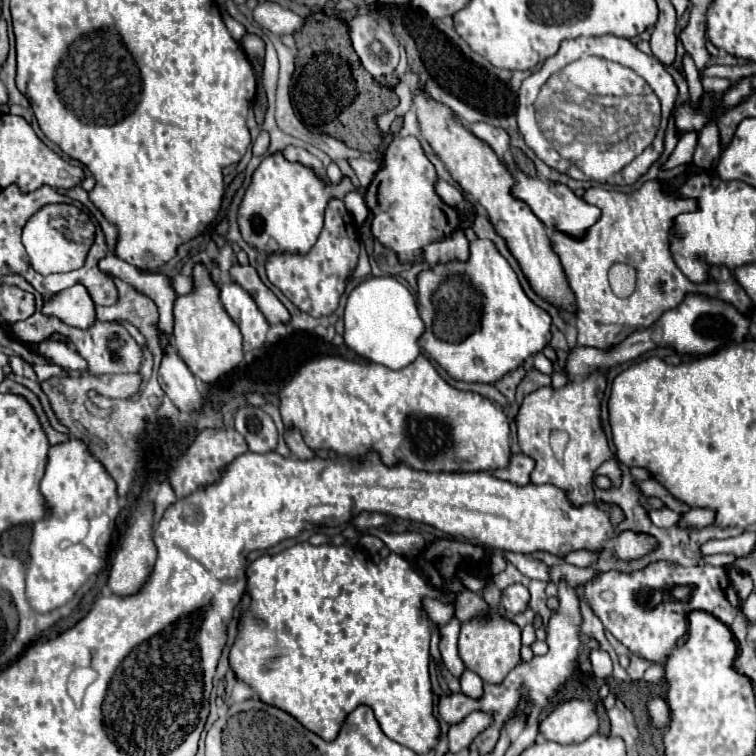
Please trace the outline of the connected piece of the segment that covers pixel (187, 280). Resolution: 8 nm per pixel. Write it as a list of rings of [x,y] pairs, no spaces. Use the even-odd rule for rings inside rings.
[[[178,273],[178,275],[172,277],[172,287],[178,295],[188,295],[194,289],[194,281],[192,281],[192,277],[186,277],[186,275]]]

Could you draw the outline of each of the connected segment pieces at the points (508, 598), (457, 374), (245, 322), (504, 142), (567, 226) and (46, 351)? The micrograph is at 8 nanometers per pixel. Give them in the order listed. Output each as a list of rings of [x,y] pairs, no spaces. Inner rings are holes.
[[[510,585],[502,591],[502,607],[516,615],[516,613],[522,613],[526,607],[528,607],[528,599],[530,599],[530,593],[524,585]]]
[[[476,239],[470,243],[470,259],[466,263],[446,263],[446,265],[434,265],[430,271],[424,271],[418,275],[418,303],[420,303],[420,315],[426,323],[426,333],[422,335],[420,339],[420,345],[422,349],[426,349],[426,353],[436,359],[454,379],[460,379],[460,381],[466,381],[466,383],[472,383],[472,381],[478,381],[478,383],[496,383],[500,377],[504,377],[508,371],[514,371],[516,367],[520,367],[528,357],[540,353],[552,339],[552,333],[550,333],[550,325],[552,325],[552,317],[548,311],[544,311],[542,307],[538,307],[534,301],[530,301],[526,297],[526,293],[522,291],[522,285],[514,273],[514,269],[510,267],[510,263],[498,253],[498,249],[494,247],[492,241],[486,241],[486,239]],[[472,293],[478,295],[478,301],[472,297]]]
[[[222,283],[220,303],[232,321],[240,327],[244,337],[244,351],[260,349],[266,341],[266,331],[270,325],[258,309],[256,301],[238,283]]]
[[[474,123],[470,125],[470,131],[480,137],[482,141],[486,141],[498,157],[504,157],[504,151],[508,151],[508,133],[504,129],[498,129],[494,125],[486,125],[486,123]]]
[[[514,169],[514,177],[516,177],[516,185],[514,185],[512,193],[518,199],[522,199],[524,203],[528,203],[528,207],[536,213],[536,217],[550,229],[564,231],[572,237],[582,237],[584,231],[588,227],[592,227],[600,217],[598,207],[588,205],[586,201],[576,197],[566,185],[558,185],[558,183],[550,183],[550,181],[542,181],[542,179],[532,179],[532,177],[526,177],[524,173],[520,173],[518,169]]]
[[[48,339],[48,341],[40,343],[38,351],[40,351],[42,357],[50,359],[52,363],[56,363],[56,365],[60,365],[64,369],[70,369],[70,371],[86,371],[88,369],[86,361],[63,342]]]

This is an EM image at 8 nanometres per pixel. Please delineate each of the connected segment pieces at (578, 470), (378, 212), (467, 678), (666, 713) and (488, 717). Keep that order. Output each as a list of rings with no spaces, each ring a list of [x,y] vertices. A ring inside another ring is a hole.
[[[592,373],[588,379],[582,381],[570,381],[562,389],[554,387],[540,387],[538,391],[530,393],[516,417],[518,425],[518,443],[522,453],[530,455],[536,461],[536,467],[532,471],[532,483],[534,485],[556,485],[562,491],[566,491],[568,499],[574,505],[584,505],[594,501],[592,491],[592,479],[594,471],[600,463],[612,459],[612,453],[606,443],[606,435],[600,427],[600,401],[606,389],[606,377],[602,373]],[[552,429],[564,429],[570,433],[570,441],[564,453],[564,469],[560,469],[560,461],[556,459],[552,447],[550,447],[550,431]]]
[[[394,137],[384,151],[382,167],[378,169],[378,185],[374,177],[364,199],[372,213],[370,231],[374,239],[392,249],[400,263],[422,263],[424,247],[446,239],[462,223],[460,213],[438,197],[436,181],[436,169],[428,161],[420,141],[416,137]]]
[[[464,671],[462,673],[462,677],[460,677],[460,685],[462,685],[462,693],[466,695],[466,697],[472,697],[472,699],[478,699],[478,697],[482,697],[482,693],[484,693],[484,683],[482,683],[482,679],[476,675],[476,673],[472,673],[472,671]]]
[[[654,697],[648,701],[648,715],[650,723],[656,727],[666,727],[670,723],[670,707],[662,697]]]
[[[474,711],[470,715],[466,715],[458,725],[452,725],[448,731],[448,741],[450,741],[450,751],[456,755],[462,749],[466,749],[474,737],[478,733],[482,733],[484,729],[488,729],[494,721],[492,713],[486,711]]]

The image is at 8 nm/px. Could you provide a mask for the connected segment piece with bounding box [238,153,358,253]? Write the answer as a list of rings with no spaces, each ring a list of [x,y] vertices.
[[[282,153],[268,155],[252,175],[252,183],[238,209],[238,225],[248,245],[260,251],[298,251],[306,253],[318,239],[324,221],[324,207],[328,199],[342,199],[344,193],[356,191],[350,179],[342,179],[340,185],[320,181],[312,169],[290,163]]]

